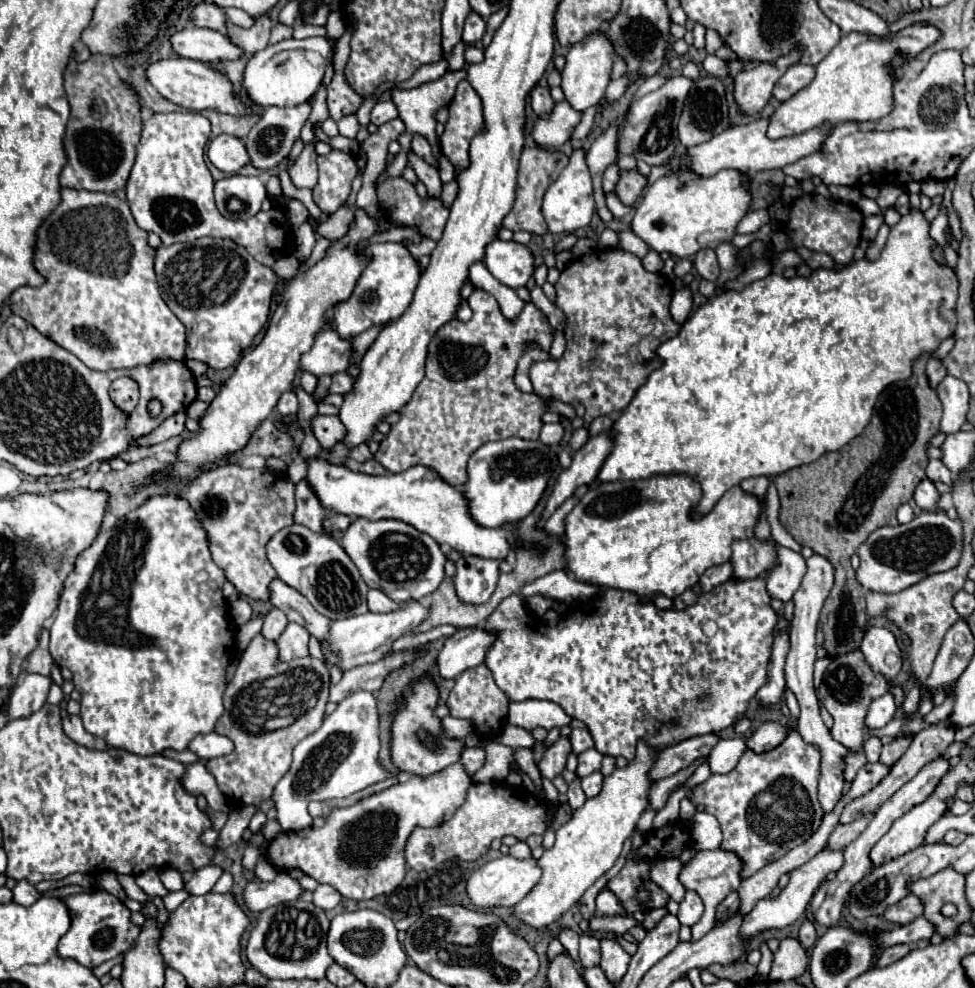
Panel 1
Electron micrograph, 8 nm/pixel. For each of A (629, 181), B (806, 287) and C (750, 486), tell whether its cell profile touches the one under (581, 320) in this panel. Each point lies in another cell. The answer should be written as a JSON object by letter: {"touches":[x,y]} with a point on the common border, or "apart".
{"A":"apart","B":{"touches":[651,371]},"C":"apart"}

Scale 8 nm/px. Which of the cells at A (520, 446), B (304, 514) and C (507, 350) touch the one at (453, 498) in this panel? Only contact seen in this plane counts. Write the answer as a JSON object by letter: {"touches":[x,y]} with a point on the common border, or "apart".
{"A":{"touches":[472,517]},"B":{"touches":[317,497]},"C":{"touches":[430,469]}}

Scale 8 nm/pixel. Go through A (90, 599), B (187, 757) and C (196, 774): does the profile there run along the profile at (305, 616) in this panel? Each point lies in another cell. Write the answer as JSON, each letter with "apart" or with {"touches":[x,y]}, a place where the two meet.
{"A":"apart","B":"apart","C":"apart"}

